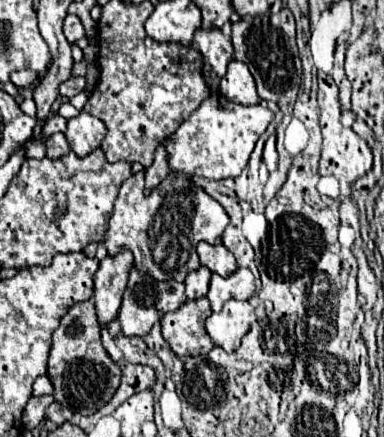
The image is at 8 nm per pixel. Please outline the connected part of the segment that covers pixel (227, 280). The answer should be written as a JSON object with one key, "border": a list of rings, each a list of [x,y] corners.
{"border":[[[237,268],[237,272],[233,272],[231,276],[225,276],[225,278],[219,274],[213,274],[207,298],[211,302],[213,312],[219,312],[227,300],[231,300],[231,298],[249,300],[253,294],[255,294],[255,282],[253,282],[251,270]]]}

